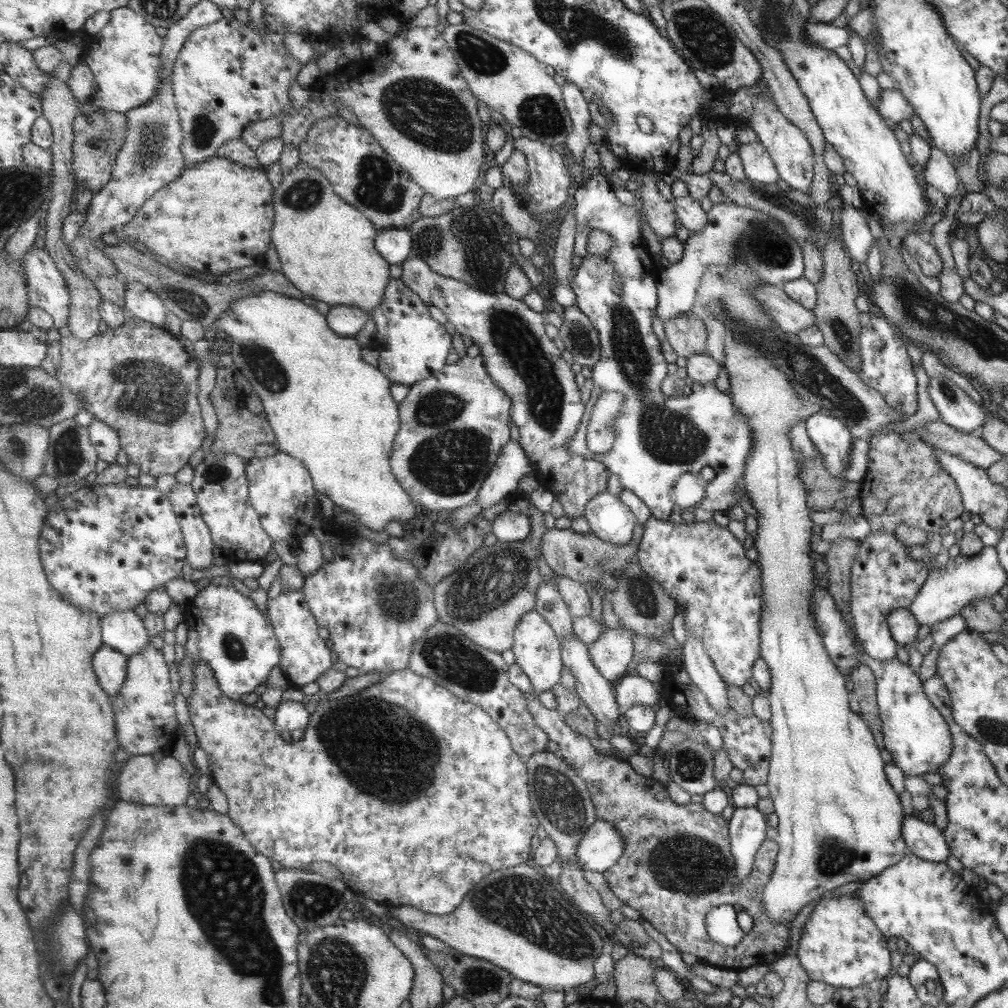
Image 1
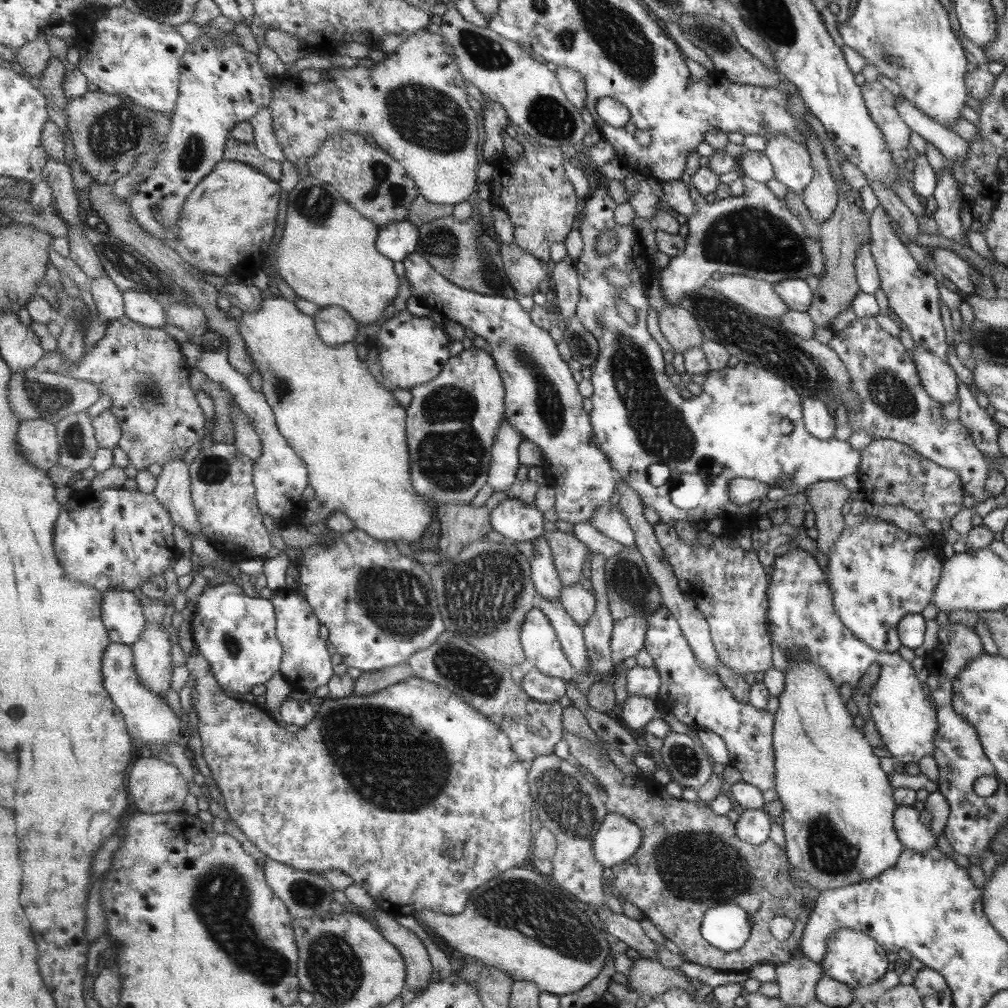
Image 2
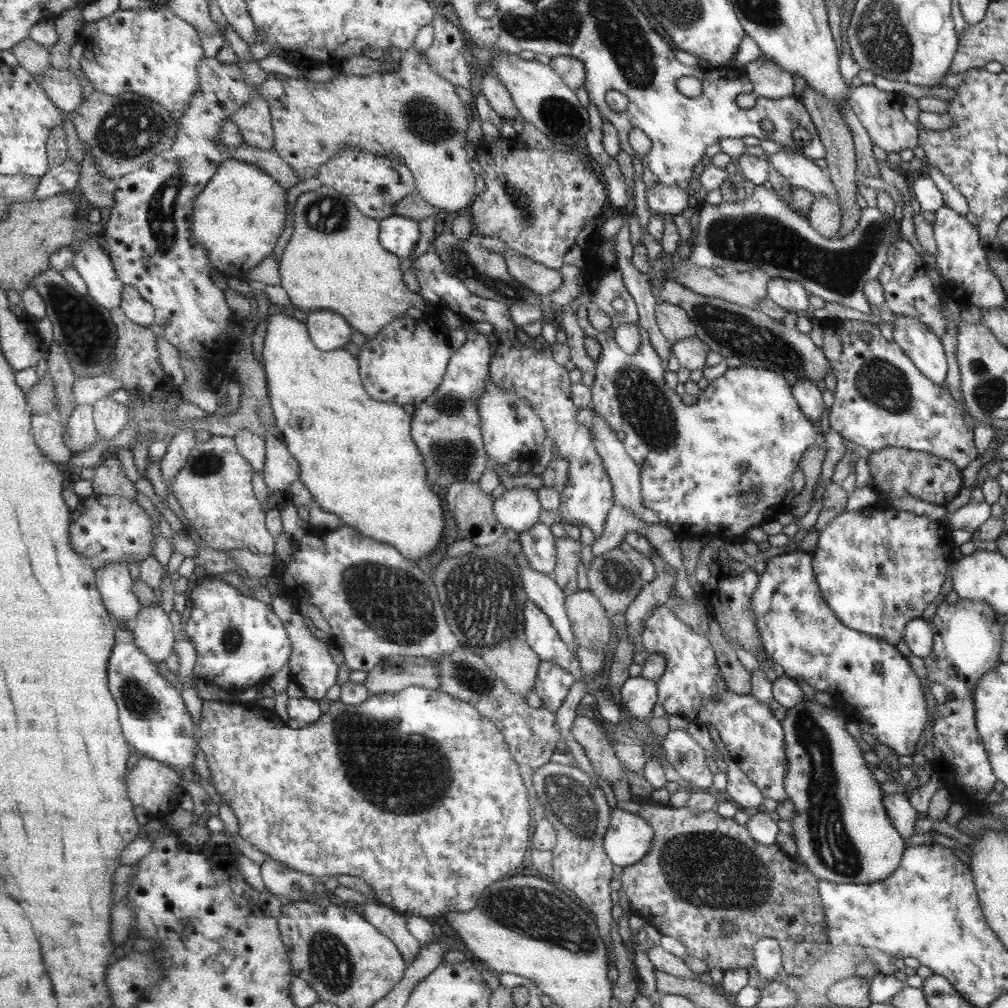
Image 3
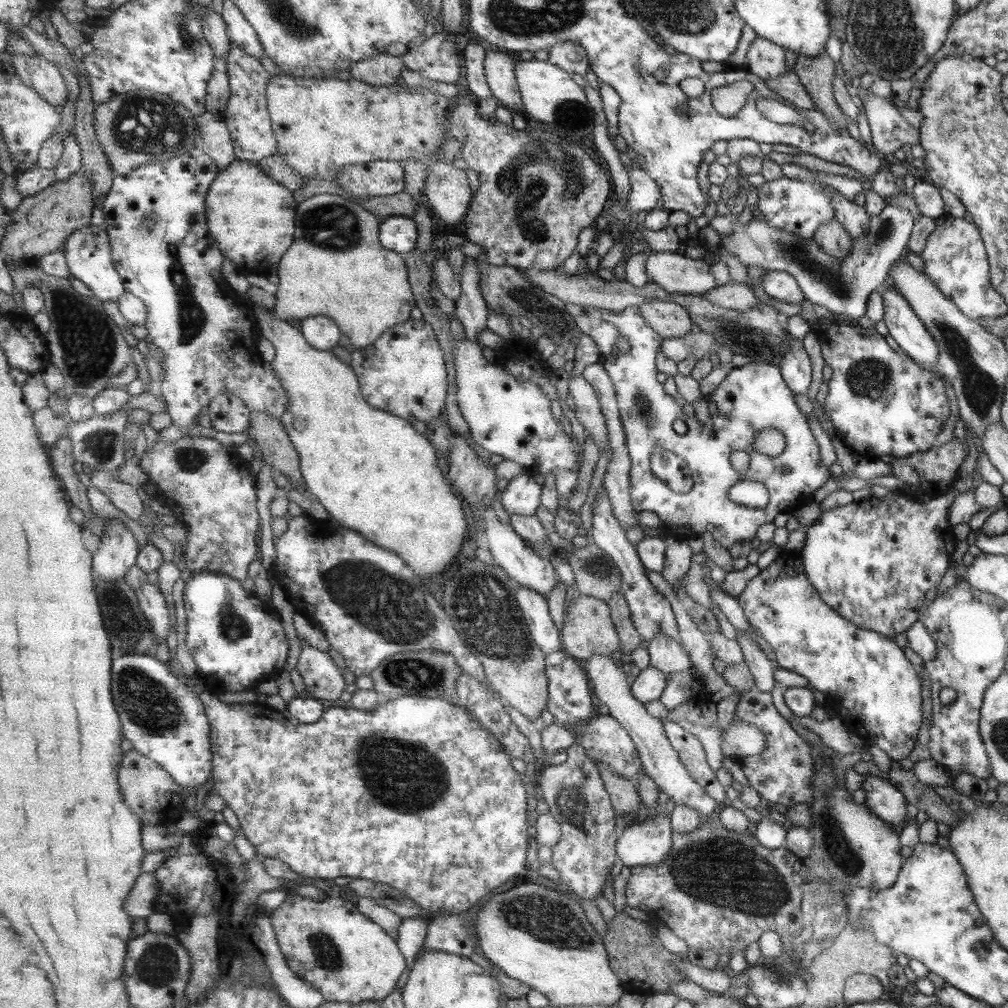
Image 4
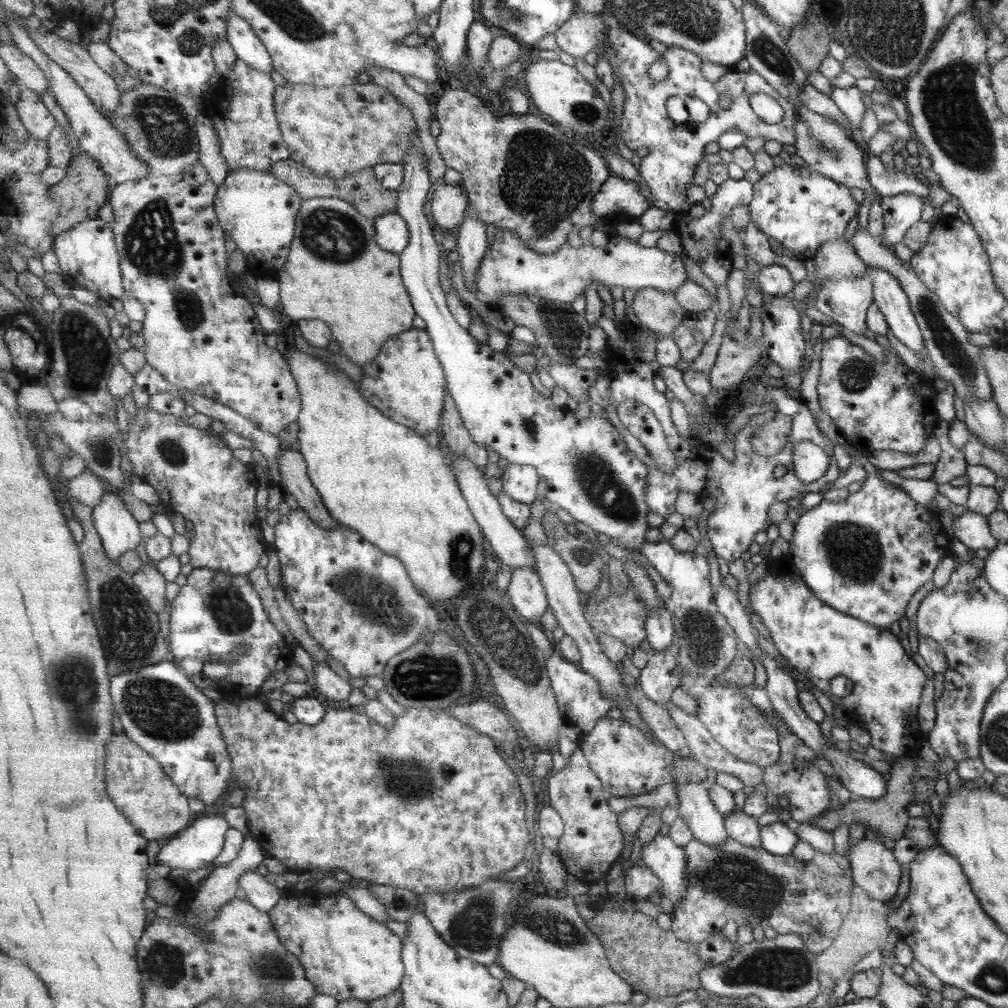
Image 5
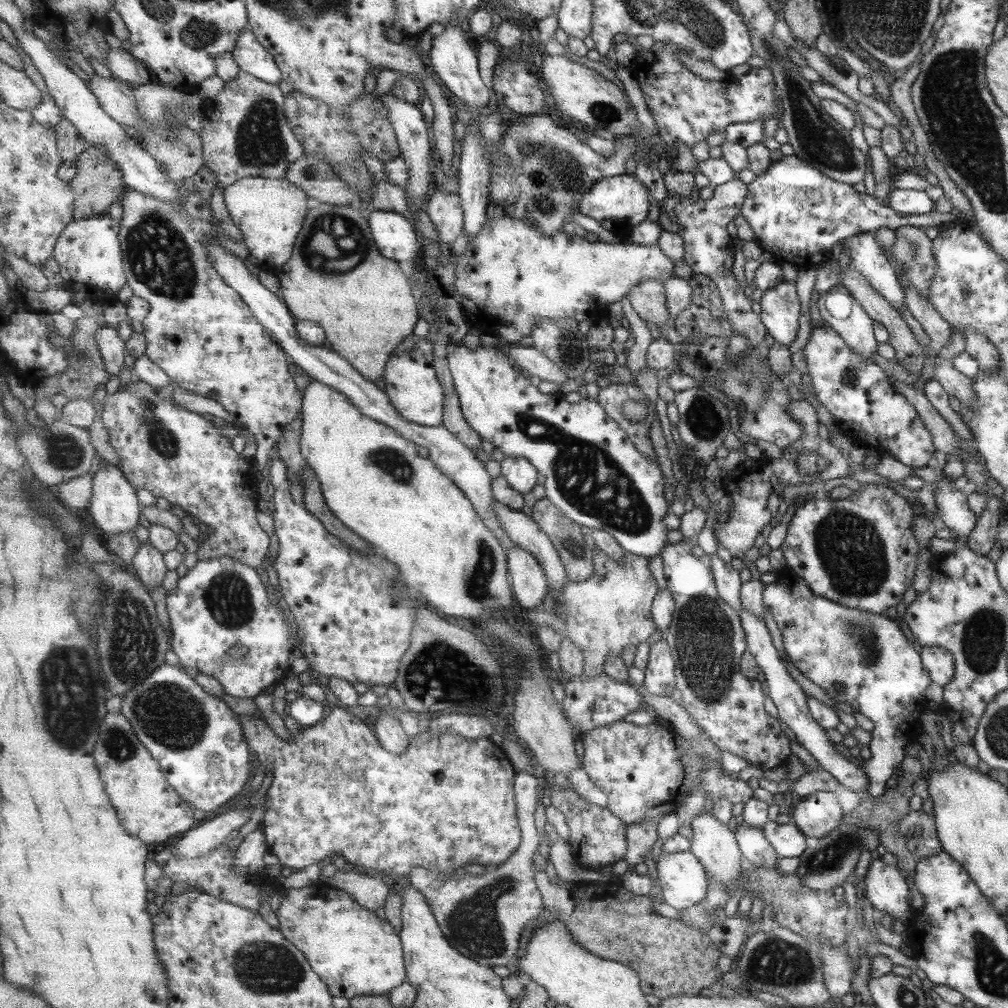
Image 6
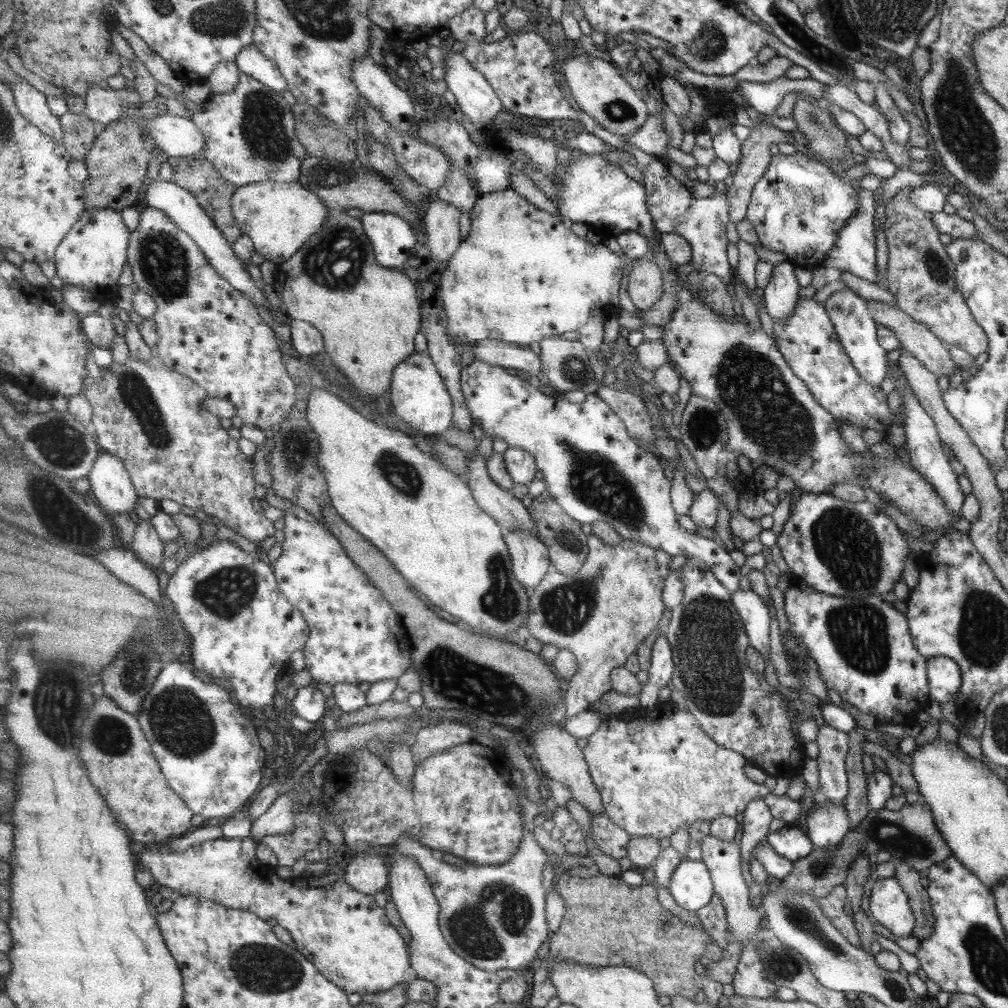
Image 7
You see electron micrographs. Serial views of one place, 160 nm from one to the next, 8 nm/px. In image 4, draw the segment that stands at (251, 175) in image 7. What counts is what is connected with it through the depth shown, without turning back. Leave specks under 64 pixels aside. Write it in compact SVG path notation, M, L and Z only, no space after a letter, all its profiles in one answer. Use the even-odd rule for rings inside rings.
M231 40L231 52L226 59L231 94L222 118L231 131L237 160L257 164L265 158L277 155L279 149L272 115L268 109L268 84L272 76L263 68L261 60L247 54L233 40Z

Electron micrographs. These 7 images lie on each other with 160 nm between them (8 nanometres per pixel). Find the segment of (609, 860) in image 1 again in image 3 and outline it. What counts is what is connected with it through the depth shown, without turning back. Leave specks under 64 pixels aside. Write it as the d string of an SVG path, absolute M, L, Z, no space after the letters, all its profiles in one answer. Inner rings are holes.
M615 806L609 815L609 822L603 847L615 866L629 866L651 848L651 827L636 814Z

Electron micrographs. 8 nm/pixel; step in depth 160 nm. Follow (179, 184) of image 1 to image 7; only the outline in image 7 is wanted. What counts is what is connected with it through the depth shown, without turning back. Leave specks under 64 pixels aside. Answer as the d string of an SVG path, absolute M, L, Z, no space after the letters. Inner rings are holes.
M263 181L238 187L232 196L232 209L241 230L253 239L256 252L279 265L295 256L325 226L329 211L320 195L299 181Z

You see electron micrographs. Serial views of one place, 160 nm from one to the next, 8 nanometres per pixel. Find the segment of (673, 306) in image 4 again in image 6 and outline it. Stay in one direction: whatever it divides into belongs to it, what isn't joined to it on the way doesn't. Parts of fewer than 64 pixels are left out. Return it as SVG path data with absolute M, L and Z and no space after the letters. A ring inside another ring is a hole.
M653 278L641 281L633 286L626 298L637 316L650 326L658 327L670 323L667 294L662 281Z

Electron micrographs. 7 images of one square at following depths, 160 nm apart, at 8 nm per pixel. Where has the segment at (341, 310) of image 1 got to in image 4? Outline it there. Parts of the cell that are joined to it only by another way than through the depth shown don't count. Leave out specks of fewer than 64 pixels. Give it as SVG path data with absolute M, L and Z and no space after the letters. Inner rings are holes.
M312 316L302 321L301 330L311 346L317 350L330 351L341 340L341 327L328 316Z

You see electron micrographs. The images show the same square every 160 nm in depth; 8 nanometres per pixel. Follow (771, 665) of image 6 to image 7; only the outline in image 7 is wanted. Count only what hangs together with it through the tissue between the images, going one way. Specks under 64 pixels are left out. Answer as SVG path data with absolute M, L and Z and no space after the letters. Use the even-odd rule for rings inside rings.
M737 589L732 603L739 612L748 643L763 660L769 658L769 611L767 605L751 590Z

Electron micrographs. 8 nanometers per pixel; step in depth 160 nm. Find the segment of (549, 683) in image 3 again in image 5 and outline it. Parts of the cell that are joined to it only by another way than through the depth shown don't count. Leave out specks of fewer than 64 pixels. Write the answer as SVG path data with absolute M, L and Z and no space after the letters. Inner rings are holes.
M557 649L551 650L546 657L545 672L551 680L551 688L555 694L555 702L559 708L562 724L573 728L580 736L589 733L599 718L606 716L610 708L616 708L610 698L605 698L599 692L595 679L572 662L566 661Z

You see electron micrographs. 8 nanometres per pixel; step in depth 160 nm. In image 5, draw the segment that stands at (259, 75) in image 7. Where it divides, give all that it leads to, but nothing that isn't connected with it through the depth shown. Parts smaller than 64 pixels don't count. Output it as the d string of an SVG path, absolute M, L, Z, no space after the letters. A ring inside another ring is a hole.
M232 9L228 16L231 17L228 40L231 41L238 59L247 62L255 70L268 73L275 70L271 54L253 30L253 26L239 17L235 9Z

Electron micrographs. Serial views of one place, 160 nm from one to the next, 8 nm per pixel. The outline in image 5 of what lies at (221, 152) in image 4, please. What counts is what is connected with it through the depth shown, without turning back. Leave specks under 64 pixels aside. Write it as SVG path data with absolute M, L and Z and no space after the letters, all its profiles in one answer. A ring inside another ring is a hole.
M200 114L197 121L197 130L200 140L200 162L204 164L215 184L221 186L228 177L229 168L225 156L221 154L222 142L217 129L213 126L213 120L204 114Z

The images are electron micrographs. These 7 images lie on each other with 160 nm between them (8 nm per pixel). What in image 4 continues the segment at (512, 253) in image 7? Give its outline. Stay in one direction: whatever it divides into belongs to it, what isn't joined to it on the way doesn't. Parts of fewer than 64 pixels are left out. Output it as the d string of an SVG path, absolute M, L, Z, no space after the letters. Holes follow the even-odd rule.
M651 251L646 255L645 270L650 282L668 293L699 295L717 287L704 259L690 259L684 254Z

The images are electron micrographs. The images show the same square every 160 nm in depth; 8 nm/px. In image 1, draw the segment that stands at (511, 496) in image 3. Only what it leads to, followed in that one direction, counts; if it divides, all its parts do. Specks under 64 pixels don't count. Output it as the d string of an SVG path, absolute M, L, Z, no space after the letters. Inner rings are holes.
M505 510L491 523L491 532L497 541L521 542L532 534L532 523L527 515Z

